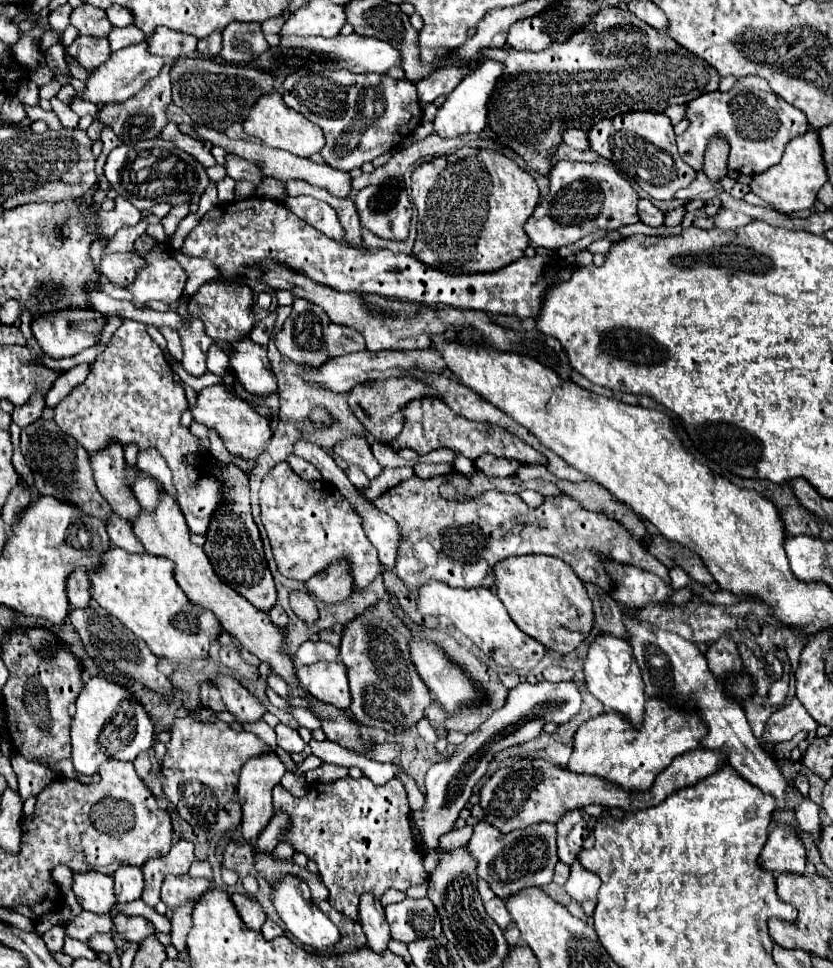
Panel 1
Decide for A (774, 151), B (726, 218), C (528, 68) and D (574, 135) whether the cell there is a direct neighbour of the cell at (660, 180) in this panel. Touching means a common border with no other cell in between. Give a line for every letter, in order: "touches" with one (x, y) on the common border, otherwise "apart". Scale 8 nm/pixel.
A: touches (681, 157)
B: apart
C: touches (625, 113)
D: touches (588, 140)

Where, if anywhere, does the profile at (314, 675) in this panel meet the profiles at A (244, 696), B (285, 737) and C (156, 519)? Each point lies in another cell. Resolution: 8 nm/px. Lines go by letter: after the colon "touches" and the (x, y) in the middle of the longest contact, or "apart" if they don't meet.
A: apart
B: apart
C: touches (296, 676)

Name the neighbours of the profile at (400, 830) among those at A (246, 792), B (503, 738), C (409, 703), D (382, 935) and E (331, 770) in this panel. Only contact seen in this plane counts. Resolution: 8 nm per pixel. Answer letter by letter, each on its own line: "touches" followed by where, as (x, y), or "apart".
A: touches (272, 796)
B: touches (413, 836)
C: apart
D: touches (359, 898)
E: touches (332, 781)

